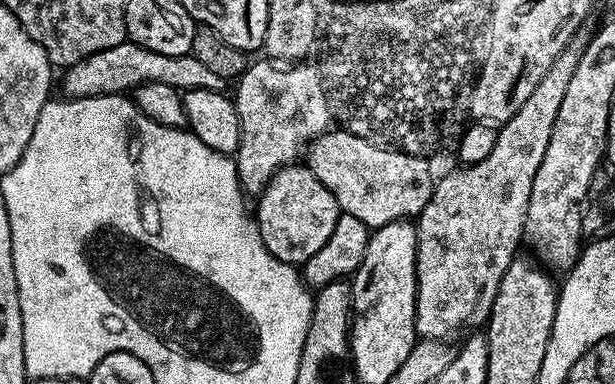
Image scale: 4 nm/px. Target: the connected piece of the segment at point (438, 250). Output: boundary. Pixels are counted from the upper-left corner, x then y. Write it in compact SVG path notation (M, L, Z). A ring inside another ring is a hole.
M576 35L557 55L557 59L553 63L553 67L549 67L549 71L545 71L545 79L541 79L541 83L537 83L537 87L533 87L533 95L529 95L529 99L525 99L525 103L521 103L521 111L517 111L517 115L513 115L510 119L502 122L499 134L497 135L497 143L493 143L493 151L489 151L489 159L481 159L481 163L476 165L463 165L455 169L452 173L447 173L443 178L434 182L431 190L431 198L429 203L425 203L425 207L421 210L417 218L415 230L417 231L417 295L415 296L415 331L420 338L429 341L446 342L447 337L451 337L454 333L462 331L466 325L471 325L475 321L478 313L486 314L490 310L493 299L497 295L497 287L501 283L501 279L505 275L505 271L509 267L509 263L515 260L521 249L521 242L524 240L523 224L527 218L527 208L529 207L529 195L533 191L533 175L537 175L537 167L541 167L541 159L545 159L545 147L549 147L549 135L553 135L553 123L557 123L557 111L561 111L561 99L565 99L565 91L569 87L569 83L573 80L573 71L577 71L577 63L583 54L585 44L584 38Z

